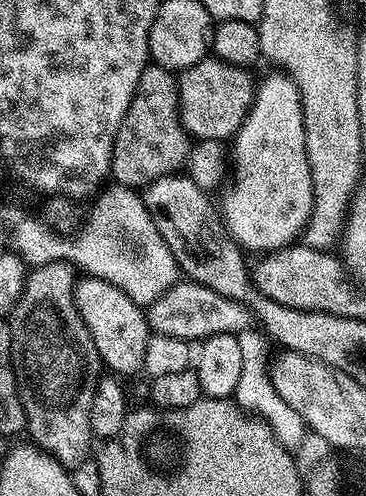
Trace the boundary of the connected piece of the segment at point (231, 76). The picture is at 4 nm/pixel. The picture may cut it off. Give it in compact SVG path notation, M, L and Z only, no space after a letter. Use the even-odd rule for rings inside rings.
M217 57L201 59L187 71L177 76L178 116L182 127L195 140L233 140L234 134L246 119L254 103L255 80L250 80L249 70L237 67Z

